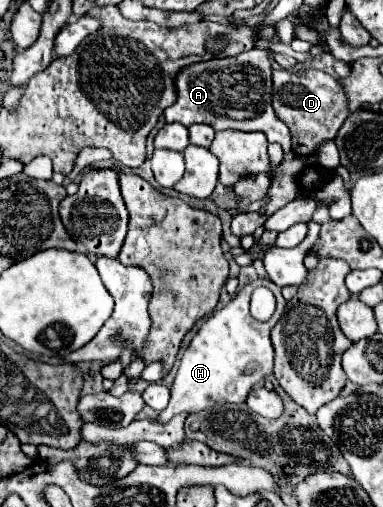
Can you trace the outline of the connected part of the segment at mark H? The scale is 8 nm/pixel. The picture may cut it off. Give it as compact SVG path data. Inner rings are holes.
M256 279L248 283L244 289L240 289L224 309L214 311L204 321L202 329L198 329L192 343L186 347L178 373L170 387L170 403L164 411L158 413L154 421L168 423L172 417L180 413L190 415L190 413L198 413L200 409L208 409L216 403L246 401L250 387L272 375L274 347L270 341L270 331L274 329L276 321L282 317L284 307L286 307L286 299L282 297L282 289L274 285L270 279ZM258 285L266 285L276 295L278 301L274 317L266 323L250 317L250 295Z

